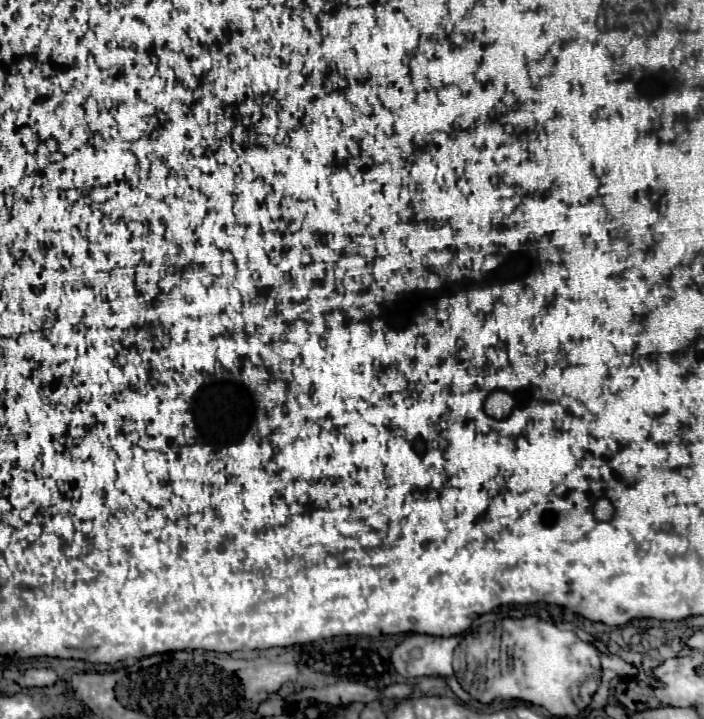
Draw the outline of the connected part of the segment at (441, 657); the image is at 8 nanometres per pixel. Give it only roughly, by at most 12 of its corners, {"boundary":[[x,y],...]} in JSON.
{"boundary":[[408,636],[392,652],[404,678],[444,678],[462,701],[452,654],[460,636]]}

